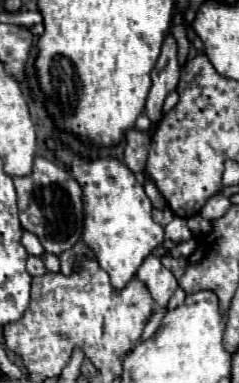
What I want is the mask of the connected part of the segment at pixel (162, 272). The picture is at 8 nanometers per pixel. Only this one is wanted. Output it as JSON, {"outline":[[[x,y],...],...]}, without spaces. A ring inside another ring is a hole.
{"outline":[[[149,256],[145,258],[145,262],[139,266],[137,270],[137,278],[141,282],[145,282],[145,286],[149,288],[153,300],[157,302],[157,306],[167,306],[169,298],[173,296],[173,292],[179,288],[175,276],[165,268],[161,266],[159,258],[157,256]]]}

